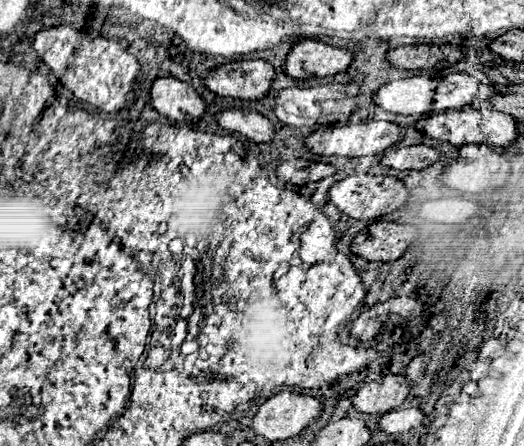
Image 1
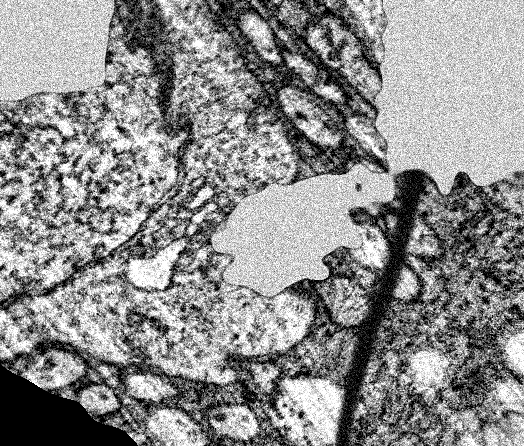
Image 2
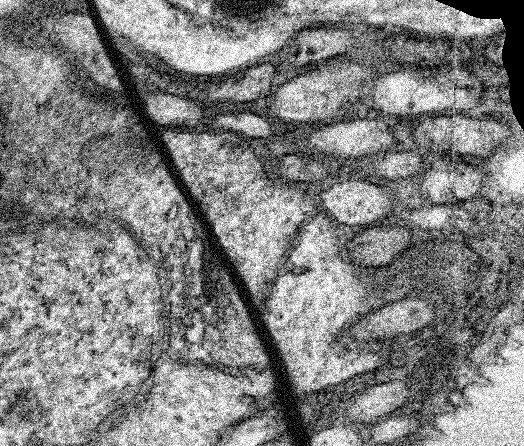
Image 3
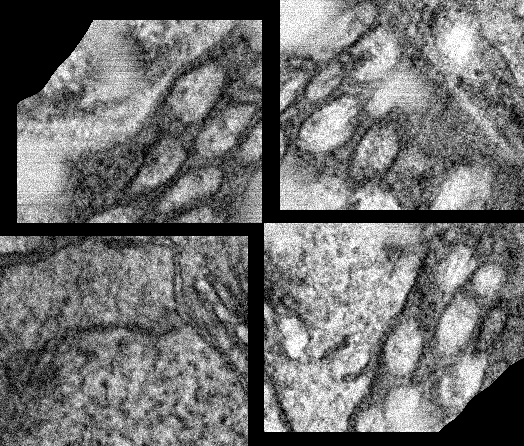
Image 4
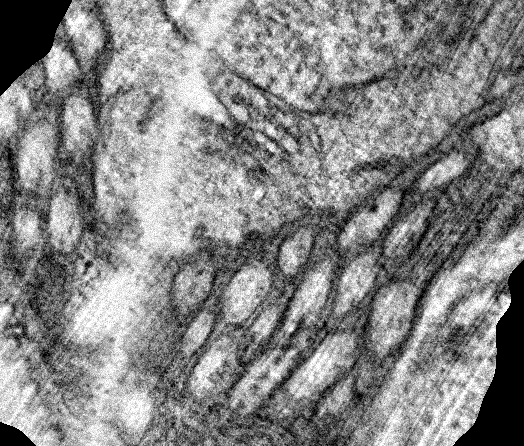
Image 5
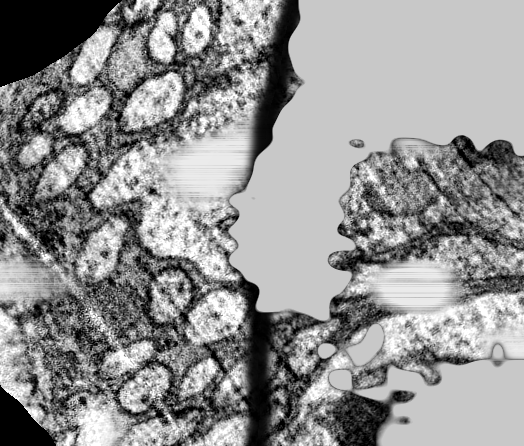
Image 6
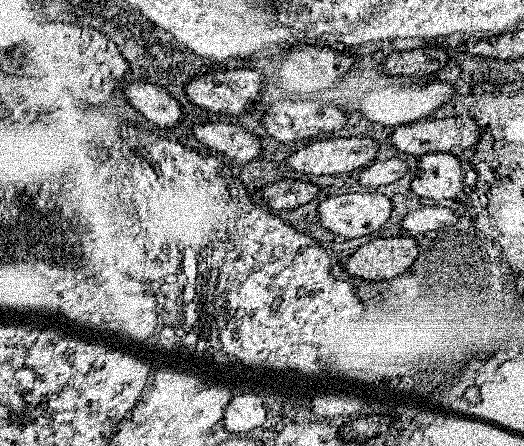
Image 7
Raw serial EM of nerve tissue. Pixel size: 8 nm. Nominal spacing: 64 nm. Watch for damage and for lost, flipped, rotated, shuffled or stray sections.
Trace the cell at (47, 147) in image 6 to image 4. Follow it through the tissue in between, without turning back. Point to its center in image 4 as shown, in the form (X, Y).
(488, 279)

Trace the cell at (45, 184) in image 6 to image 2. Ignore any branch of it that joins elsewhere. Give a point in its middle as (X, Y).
(240, 424)

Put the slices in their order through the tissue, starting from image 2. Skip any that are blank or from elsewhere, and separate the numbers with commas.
2, 5, 4, 7, 1, 3, 6

